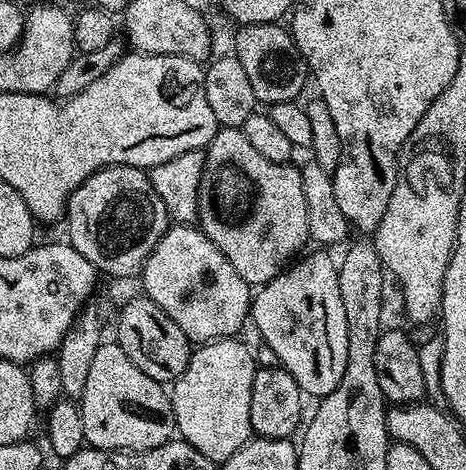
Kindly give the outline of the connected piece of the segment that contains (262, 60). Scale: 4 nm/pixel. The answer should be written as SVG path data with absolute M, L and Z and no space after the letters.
M258 22L239 26L236 31L233 56L241 60L241 68L245 68L249 76L256 103L264 102L270 107L278 102L296 101L307 82L309 86L309 71L307 61L301 56L290 29L279 22Z

